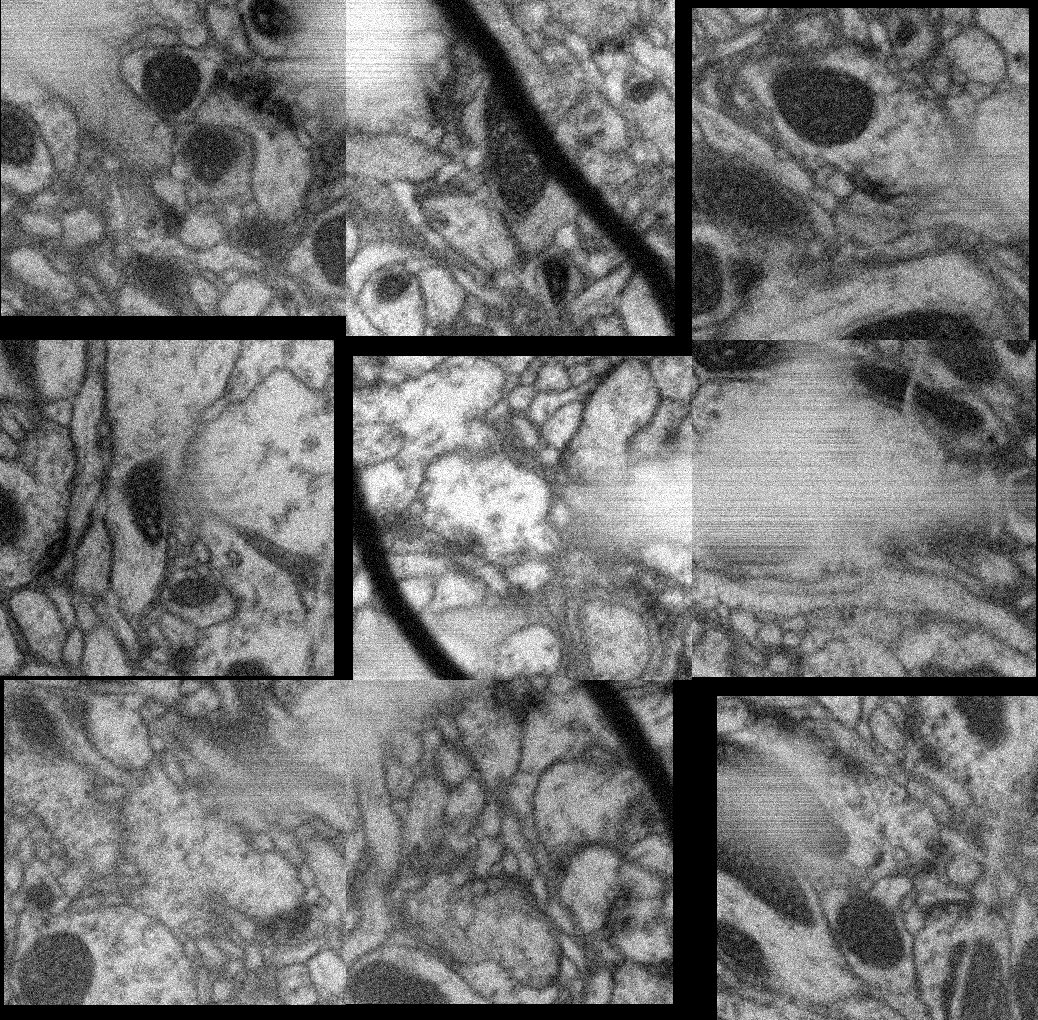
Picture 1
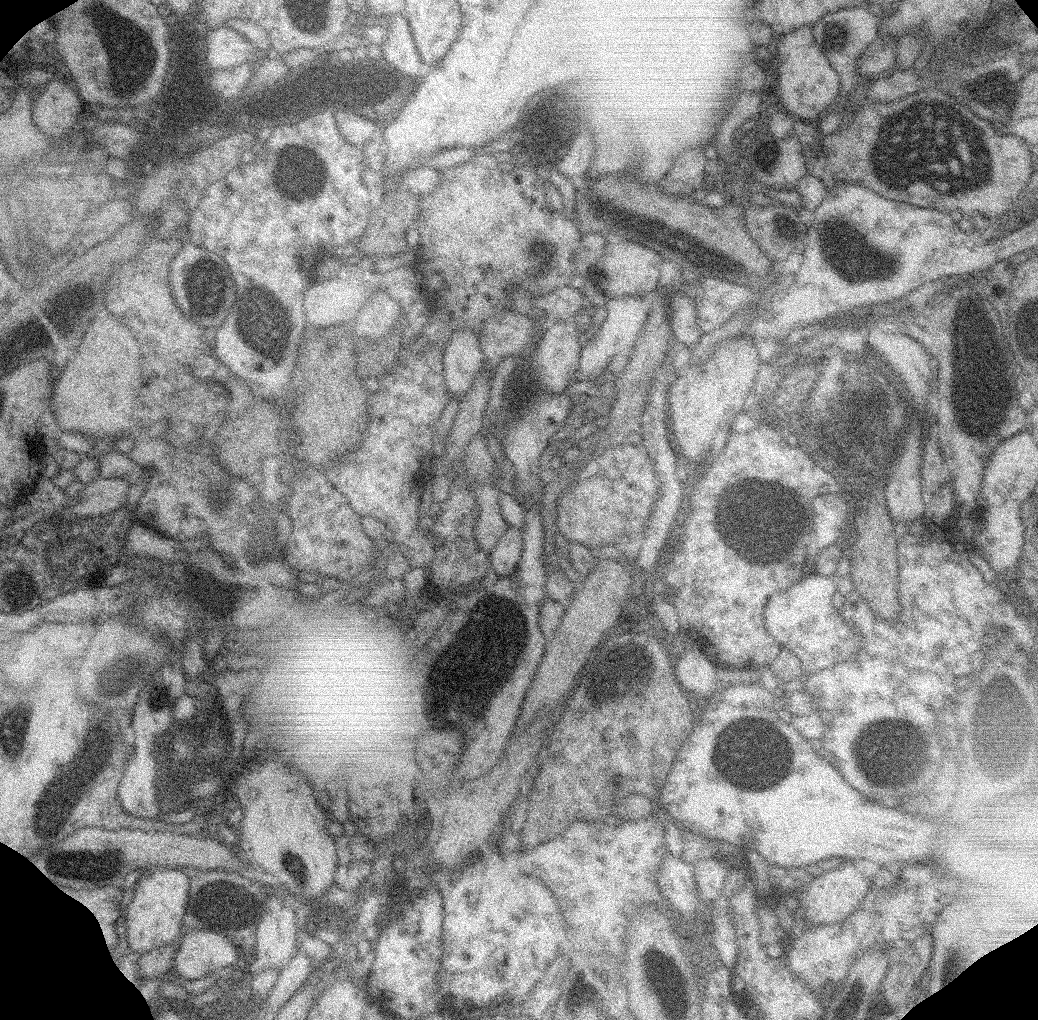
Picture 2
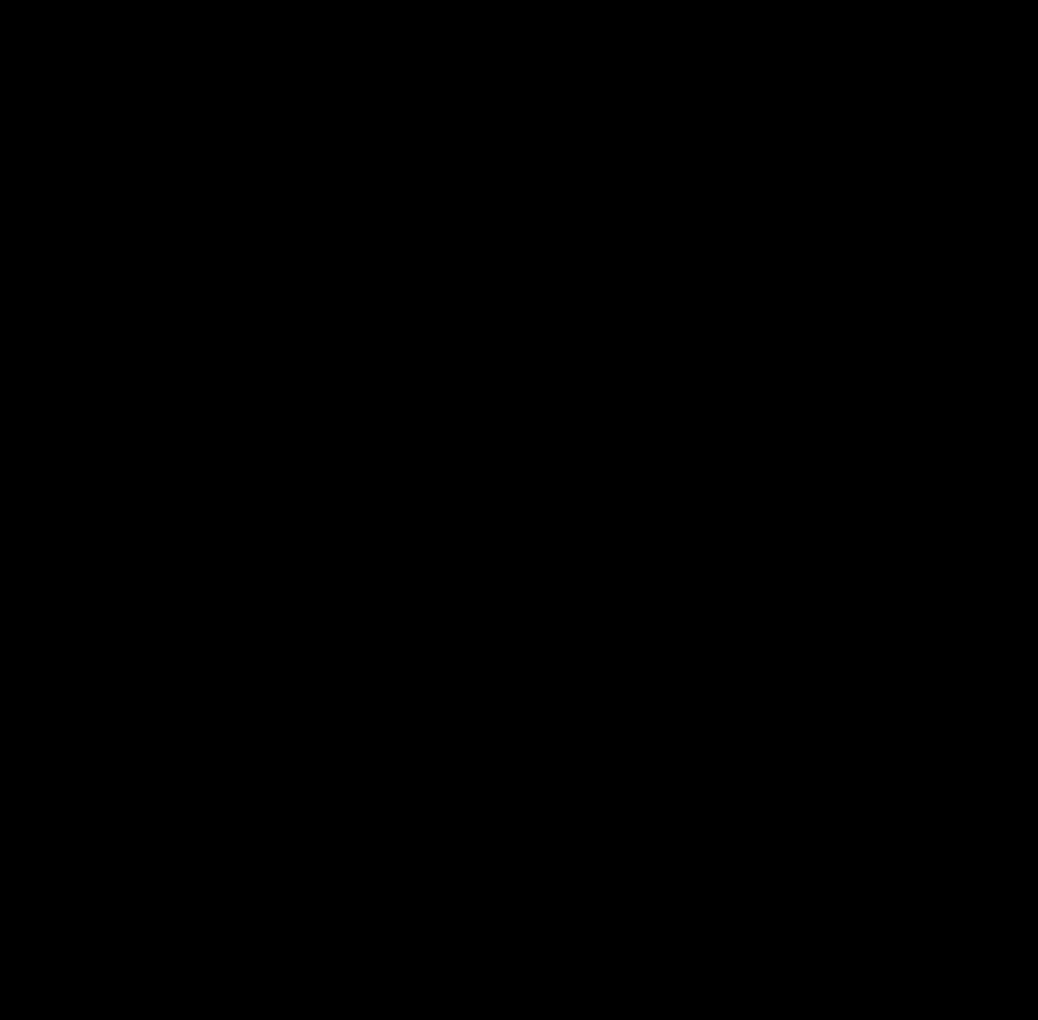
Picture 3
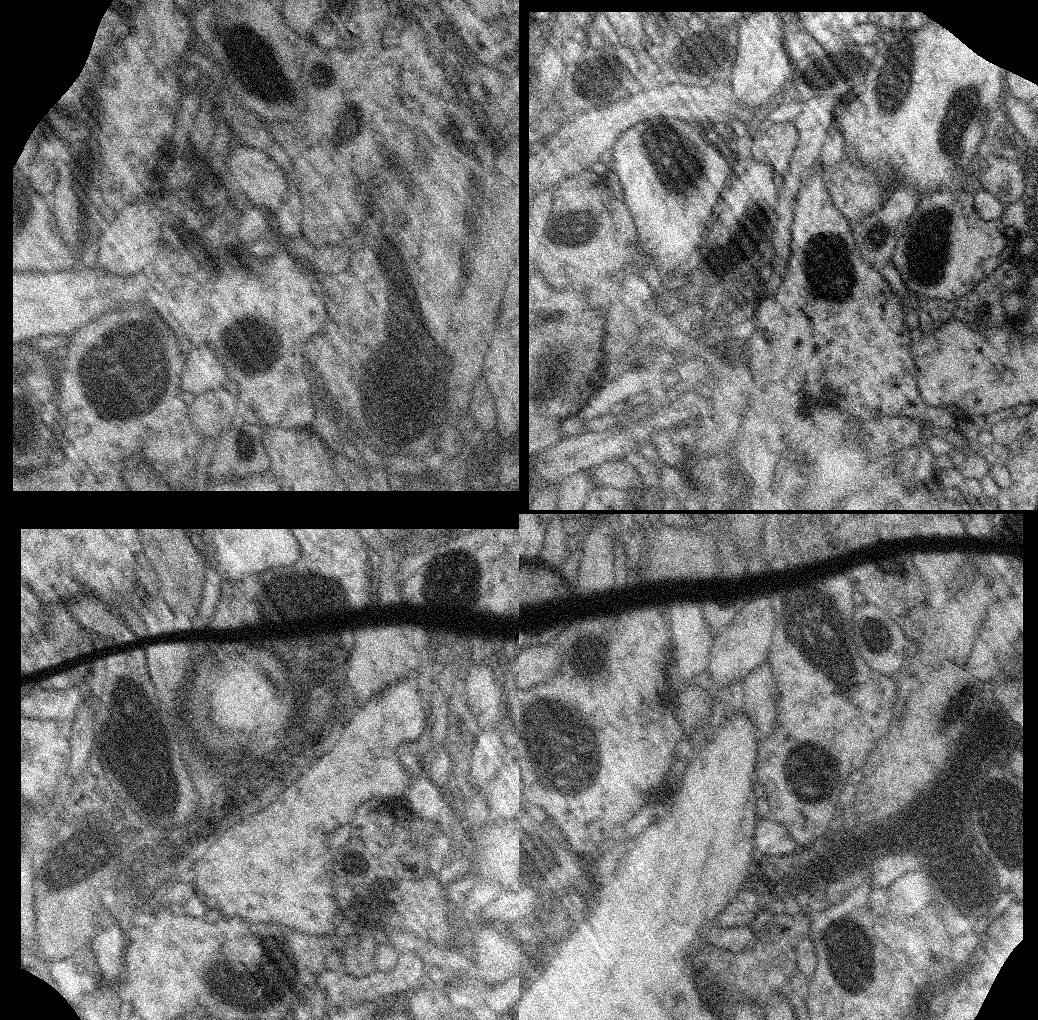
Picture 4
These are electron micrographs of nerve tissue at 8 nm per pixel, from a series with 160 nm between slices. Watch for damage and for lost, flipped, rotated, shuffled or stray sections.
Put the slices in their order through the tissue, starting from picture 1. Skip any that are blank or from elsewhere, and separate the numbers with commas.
1, 2, 4

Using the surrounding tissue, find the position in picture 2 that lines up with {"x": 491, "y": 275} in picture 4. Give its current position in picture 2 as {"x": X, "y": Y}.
{"x": 505, "y": 752}

